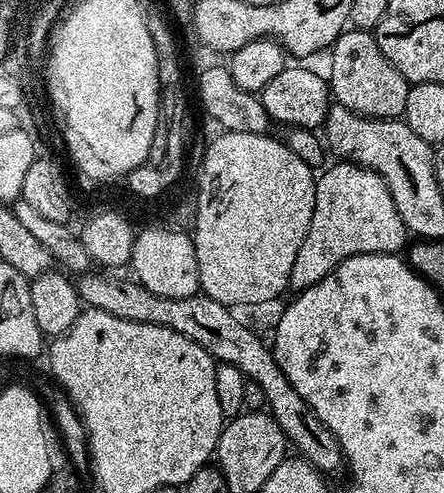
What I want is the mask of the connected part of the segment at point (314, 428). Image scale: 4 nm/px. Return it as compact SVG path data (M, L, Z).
M82 274L77 281L80 300L92 309L107 310L118 318L153 323L157 326L167 326L186 338L193 339L205 351L214 357L216 362L224 365L237 367L247 380L257 383L265 393L267 400L266 408L272 419L283 428L283 434L287 436L288 442L293 446L294 452L308 461L314 469L318 469L324 475L335 473L344 468L343 449L337 443L333 431L317 419L317 415L293 391L289 379L281 371L277 363L272 346L267 345L247 325L242 325L234 317L228 306L217 303L217 299L208 297L206 294L198 293L187 296L185 299L169 299L167 296L153 294L147 288L129 281L121 284L103 275Z

